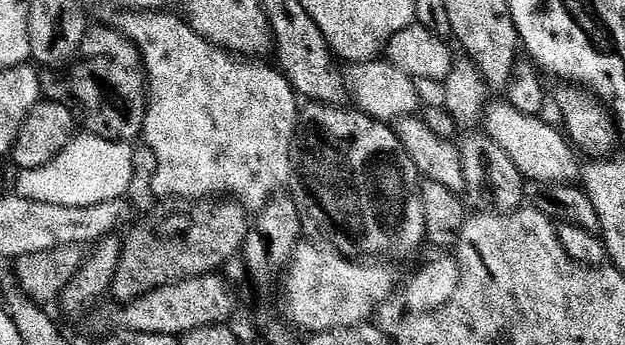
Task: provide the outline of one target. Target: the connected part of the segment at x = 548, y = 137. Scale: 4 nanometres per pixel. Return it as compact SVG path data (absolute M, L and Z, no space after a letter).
M491 104L484 113L484 132L493 139L516 163L526 181L539 181L545 185L574 183L580 177L579 162L574 162L572 146L561 128L553 129L541 116L530 116L516 111L516 107Z

